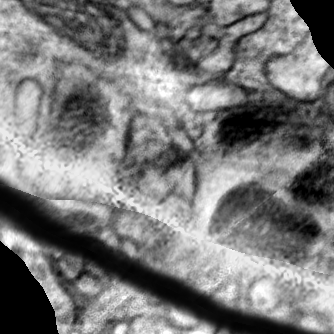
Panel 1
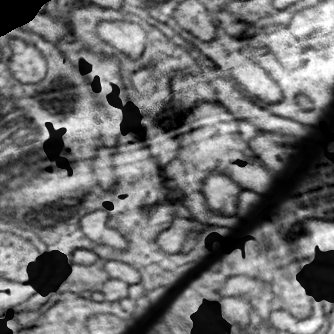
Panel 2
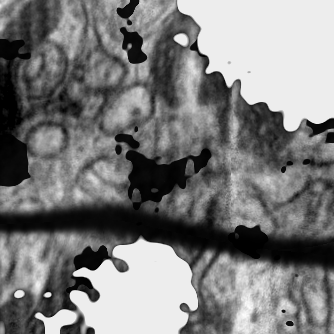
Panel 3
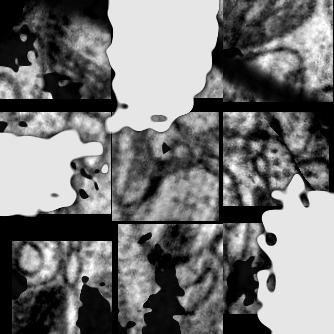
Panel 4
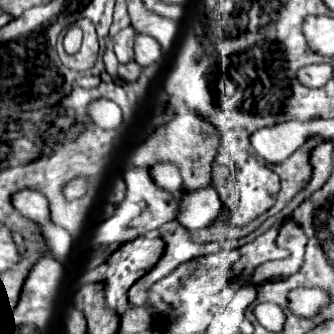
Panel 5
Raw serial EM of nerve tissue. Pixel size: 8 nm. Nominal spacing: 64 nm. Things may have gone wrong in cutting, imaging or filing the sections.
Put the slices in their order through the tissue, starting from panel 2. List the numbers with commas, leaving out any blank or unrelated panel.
2, 3, 5, 4, 1

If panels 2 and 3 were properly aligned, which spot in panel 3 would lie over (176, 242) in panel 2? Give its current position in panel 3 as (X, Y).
(93, 177)

